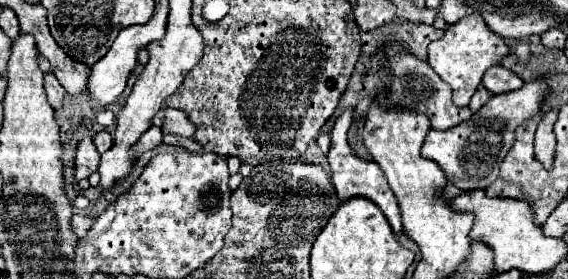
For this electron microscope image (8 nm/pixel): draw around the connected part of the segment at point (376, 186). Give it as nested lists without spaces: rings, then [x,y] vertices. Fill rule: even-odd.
[[[347,108],[335,120],[335,126],[331,130],[331,148],[329,148],[327,160],[329,160],[329,166],[331,166],[331,172],[333,172],[333,184],[335,184],[337,196],[341,200],[349,200],[353,196],[365,196],[365,198],[373,200],[381,208],[381,212],[385,214],[385,218],[389,220],[391,228],[395,232],[401,232],[401,214],[399,214],[399,208],[397,208],[397,198],[393,196],[387,180],[385,180],[385,174],[381,172],[381,168],[377,168],[377,164],[365,162],[365,160],[357,158],[353,154],[353,150],[349,148],[349,144],[347,144],[347,130],[351,126],[351,120],[353,120],[353,110]]]

